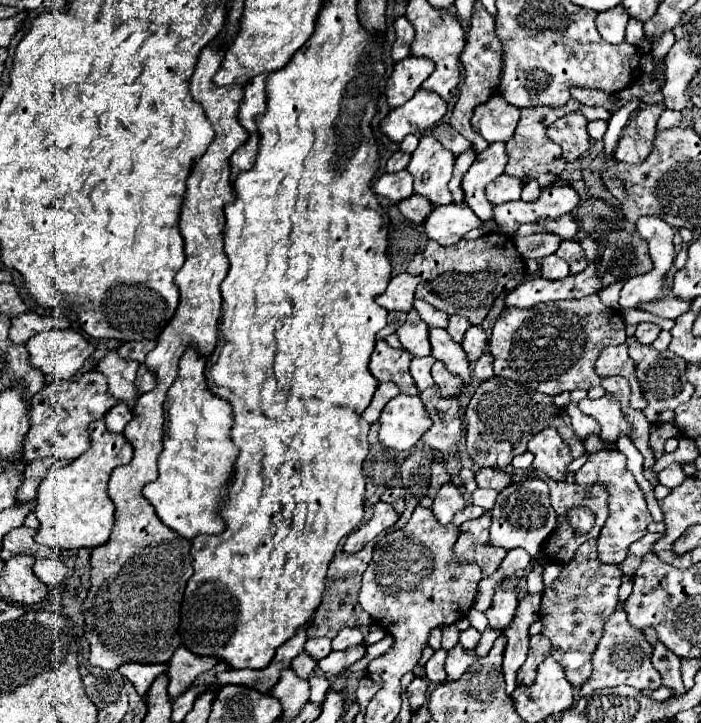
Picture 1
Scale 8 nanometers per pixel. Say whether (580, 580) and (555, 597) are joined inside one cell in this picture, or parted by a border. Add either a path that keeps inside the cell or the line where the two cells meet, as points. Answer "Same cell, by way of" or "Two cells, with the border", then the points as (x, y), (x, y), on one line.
Same cell, by way of (569, 593)

